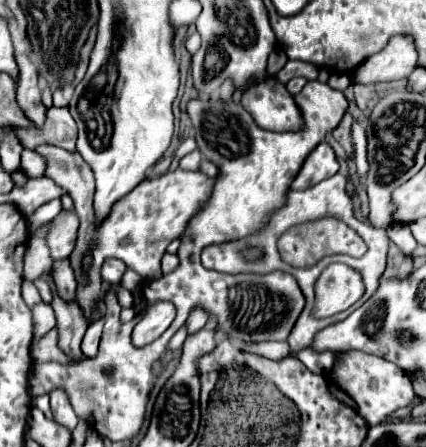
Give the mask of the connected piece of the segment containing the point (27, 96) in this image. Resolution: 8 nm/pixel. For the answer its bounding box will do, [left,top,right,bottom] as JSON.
[16,55,46,129]

